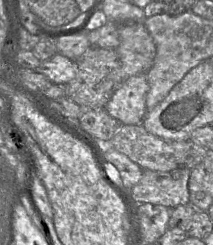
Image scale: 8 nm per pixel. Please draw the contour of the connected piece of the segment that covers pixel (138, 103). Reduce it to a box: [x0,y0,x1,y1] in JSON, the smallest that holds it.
[104,73,148,124]

